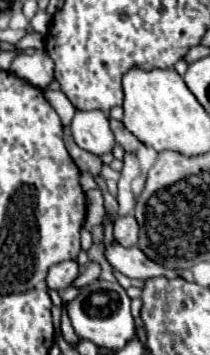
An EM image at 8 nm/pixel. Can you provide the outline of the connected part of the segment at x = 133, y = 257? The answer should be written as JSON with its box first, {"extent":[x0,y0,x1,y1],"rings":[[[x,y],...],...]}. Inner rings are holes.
{"extent":[93,176,193,280],"rings":[[[93,176],[98,187],[103,192],[104,205],[108,214],[108,221],[104,227],[103,244],[105,244],[105,258],[107,262],[121,274],[129,276],[129,278],[153,278],[153,276],[183,276],[185,280],[193,280],[189,270],[167,270],[151,260],[147,260],[147,256],[143,256],[143,252],[137,246],[125,248],[121,244],[117,244],[113,240],[113,220],[117,214],[117,200],[109,193],[106,182],[102,176]]]}

